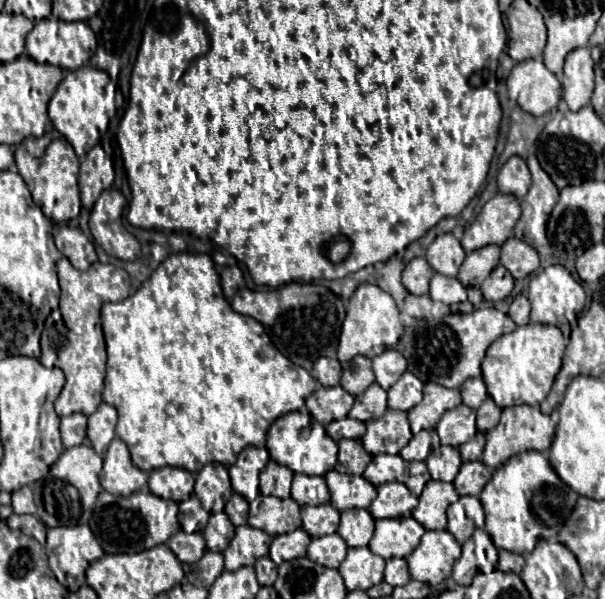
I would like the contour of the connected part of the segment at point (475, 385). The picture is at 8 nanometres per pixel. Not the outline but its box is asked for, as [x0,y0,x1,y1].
[460,377,488,411]

